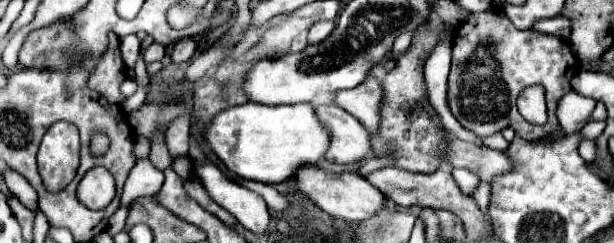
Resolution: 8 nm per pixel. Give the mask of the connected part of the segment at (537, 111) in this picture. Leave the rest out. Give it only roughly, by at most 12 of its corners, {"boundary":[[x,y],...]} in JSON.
{"boundary":[[544,88],[518,96],[518,112],[532,124],[546,122]]}

